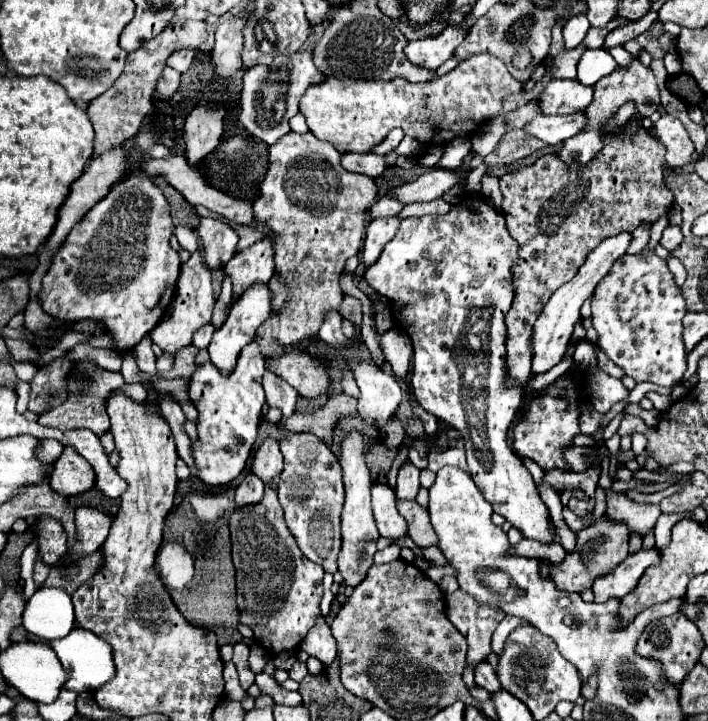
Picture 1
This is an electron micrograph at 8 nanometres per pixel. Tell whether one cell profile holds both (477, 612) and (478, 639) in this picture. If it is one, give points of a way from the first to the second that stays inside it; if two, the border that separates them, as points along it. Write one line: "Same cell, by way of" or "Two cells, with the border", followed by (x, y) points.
Same cell, by way of (472, 625)

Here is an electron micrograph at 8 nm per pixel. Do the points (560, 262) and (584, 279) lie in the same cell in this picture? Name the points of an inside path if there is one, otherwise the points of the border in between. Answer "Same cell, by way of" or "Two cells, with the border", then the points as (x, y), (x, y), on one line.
Two cells, with the border (548, 302), (562, 285), (572, 280), (572, 277), (578, 273), (578, 269), (584, 264), (588, 255), (602, 243)

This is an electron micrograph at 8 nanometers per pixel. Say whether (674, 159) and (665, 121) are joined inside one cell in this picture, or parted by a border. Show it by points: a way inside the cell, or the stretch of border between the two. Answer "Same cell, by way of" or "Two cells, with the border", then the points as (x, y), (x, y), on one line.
Same cell, by way of (670, 143)

